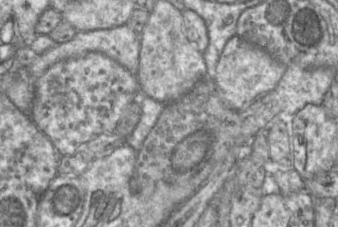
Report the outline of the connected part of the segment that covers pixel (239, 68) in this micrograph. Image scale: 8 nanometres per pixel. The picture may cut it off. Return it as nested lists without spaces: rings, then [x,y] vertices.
[[[234,35],[224,46],[216,67],[215,82],[229,107],[241,110],[260,96],[272,91],[284,75],[287,66],[264,49]]]

